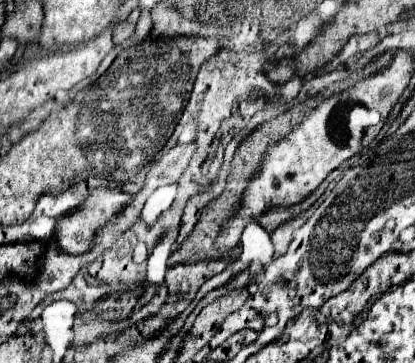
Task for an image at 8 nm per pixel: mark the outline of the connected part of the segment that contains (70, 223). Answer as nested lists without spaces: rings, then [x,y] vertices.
[[[96,189],[96,191],[92,191],[92,195],[88,199],[84,199],[80,209],[76,209],[68,217],[58,219],[58,223],[54,227],[54,243],[58,243],[58,247],[70,255],[90,251],[92,243],[94,243],[96,229],[100,229],[106,221],[110,221],[112,217],[122,213],[130,203],[132,203],[132,195],[124,193],[122,189]]]

